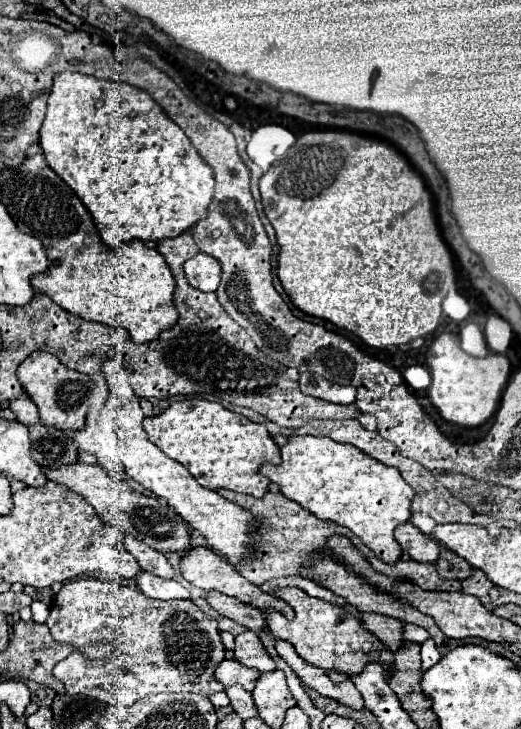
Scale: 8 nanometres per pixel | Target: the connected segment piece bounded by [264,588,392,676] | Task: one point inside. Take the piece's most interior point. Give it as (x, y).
(328, 636)

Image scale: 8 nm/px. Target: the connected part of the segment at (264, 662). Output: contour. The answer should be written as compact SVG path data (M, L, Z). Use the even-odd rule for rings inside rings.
M246 630L244 634L236 636L234 654L236 654L236 660L248 668L256 668L260 672L274 670L274 660L268 656L260 638L252 630Z

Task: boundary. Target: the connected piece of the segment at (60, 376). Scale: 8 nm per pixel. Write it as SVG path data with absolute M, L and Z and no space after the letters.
M32 352L26 360L22 360L16 370L16 376L26 394L38 406L38 414L44 426L60 430L80 430L84 426L84 418L90 408L90 398L96 390L96 384L90 380L90 376L62 366L56 356L46 352Z

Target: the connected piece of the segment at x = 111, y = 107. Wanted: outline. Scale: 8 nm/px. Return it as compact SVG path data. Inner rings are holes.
M76 72L56 74L40 128L40 148L48 166L84 202L100 238L108 246L120 246L134 238L150 242L176 238L206 216L214 196L214 172L196 152L184 130L144 90L124 82L98 80Z

